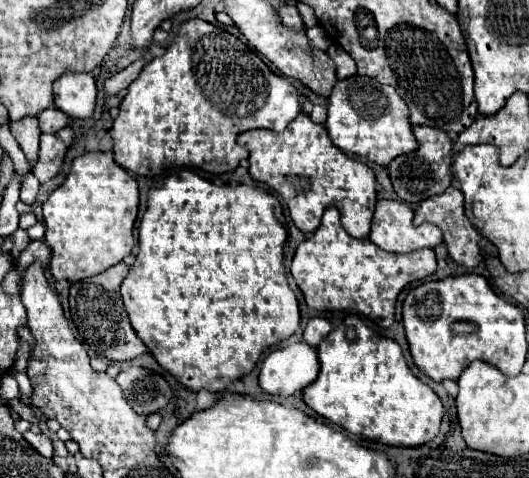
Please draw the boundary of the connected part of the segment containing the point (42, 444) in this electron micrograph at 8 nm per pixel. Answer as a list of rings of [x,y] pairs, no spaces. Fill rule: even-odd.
[[[25,431],[23,437],[45,457],[45,459],[51,459],[53,457],[53,443],[51,439],[45,435],[45,433],[33,433],[33,431]]]

